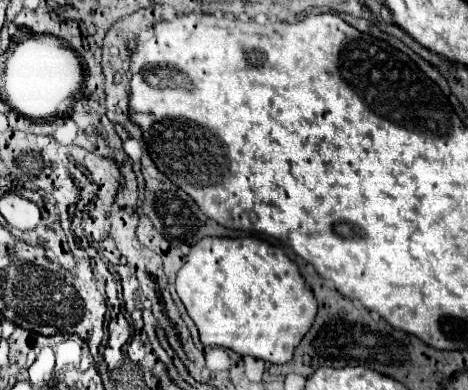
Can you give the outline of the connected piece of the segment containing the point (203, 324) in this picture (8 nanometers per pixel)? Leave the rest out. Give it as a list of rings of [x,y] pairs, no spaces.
[[[204,237],[192,245],[186,263],[176,275],[176,293],[182,299],[190,319],[198,327],[202,345],[232,349],[238,355],[250,355],[268,363],[286,363],[300,339],[306,335],[316,317],[316,299],[306,287],[296,263],[292,263],[280,247],[256,237]]]

